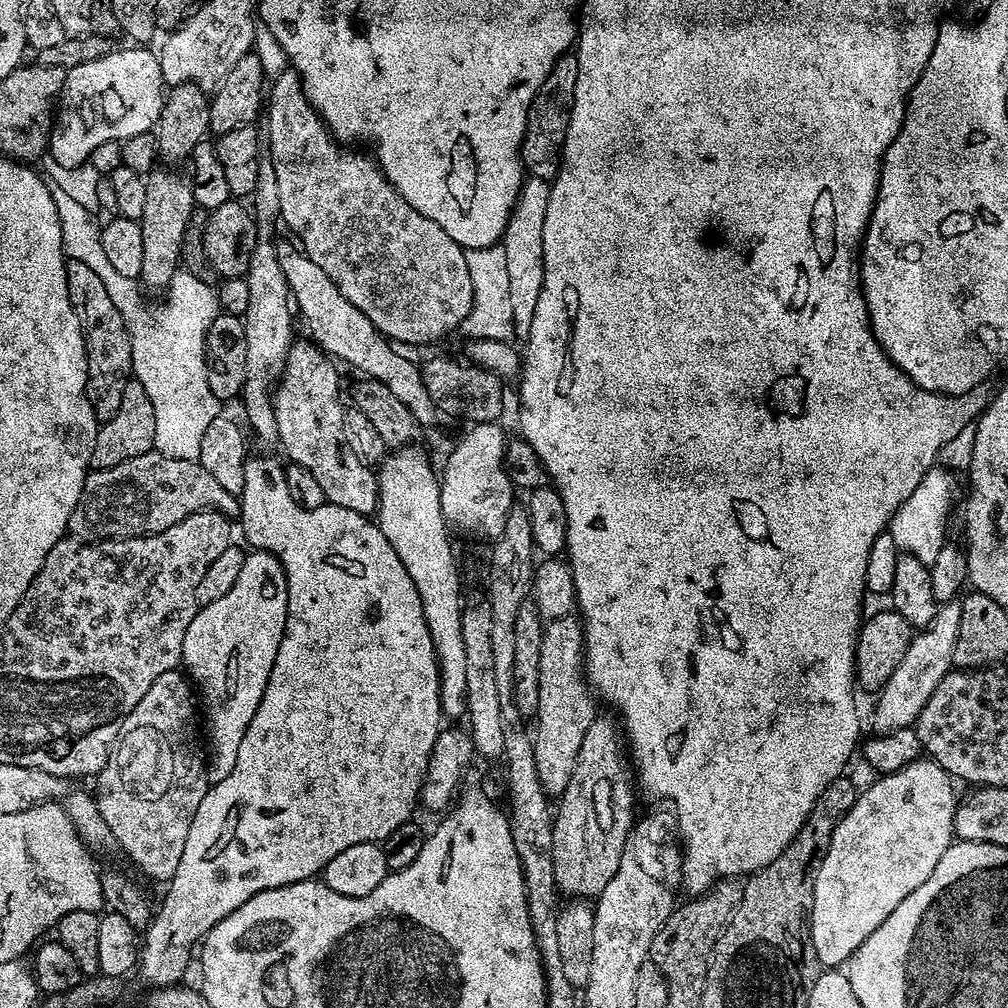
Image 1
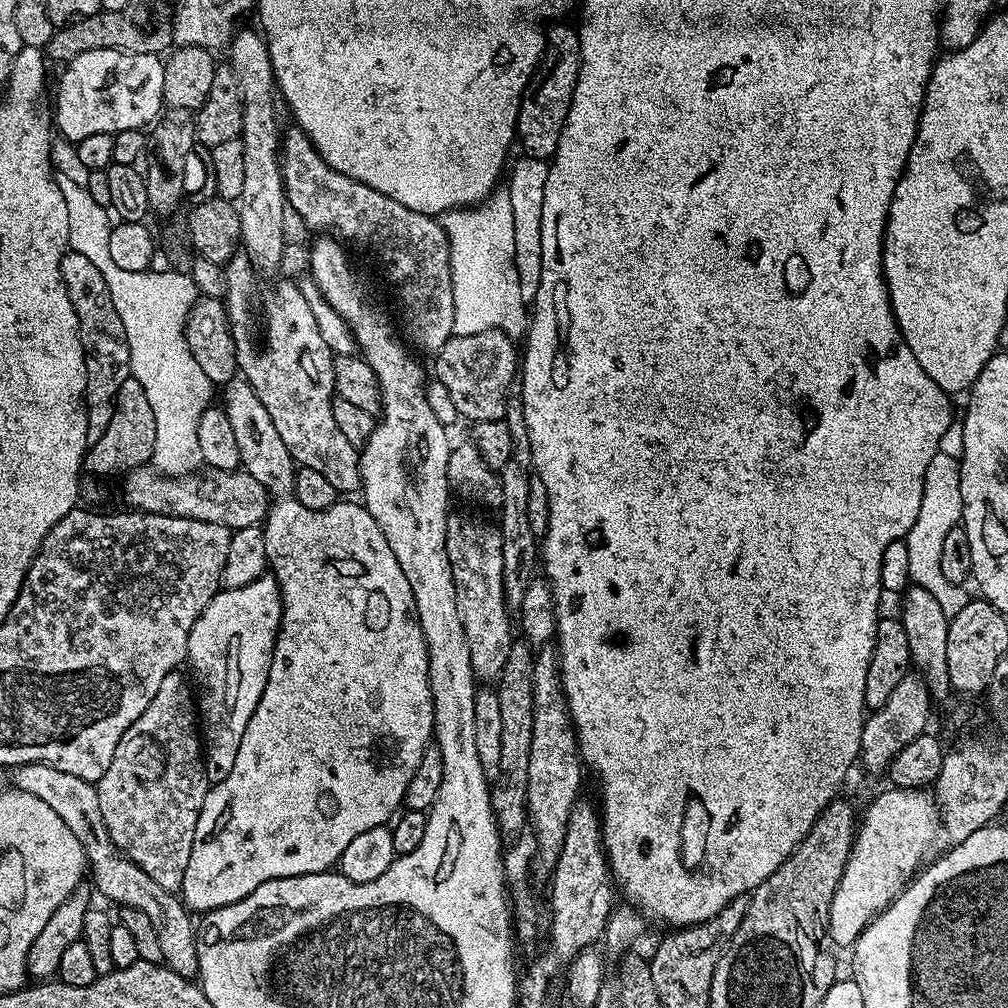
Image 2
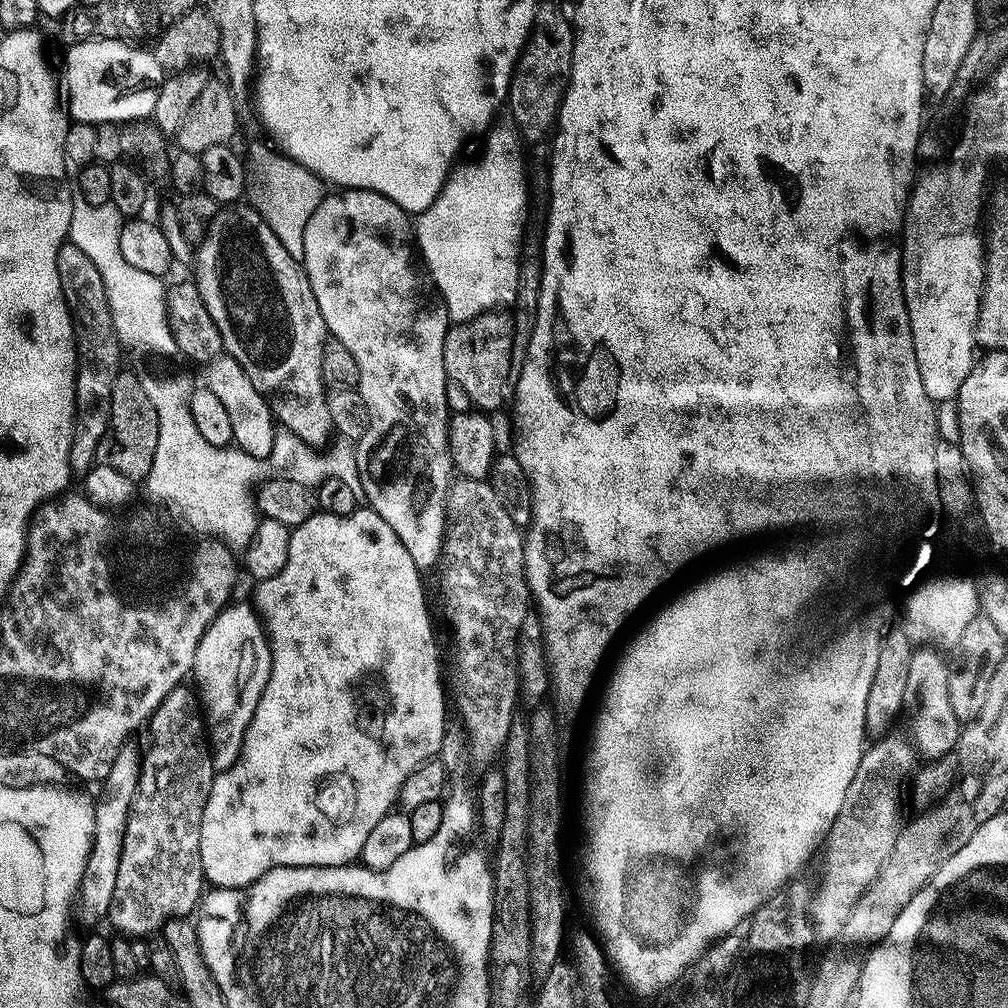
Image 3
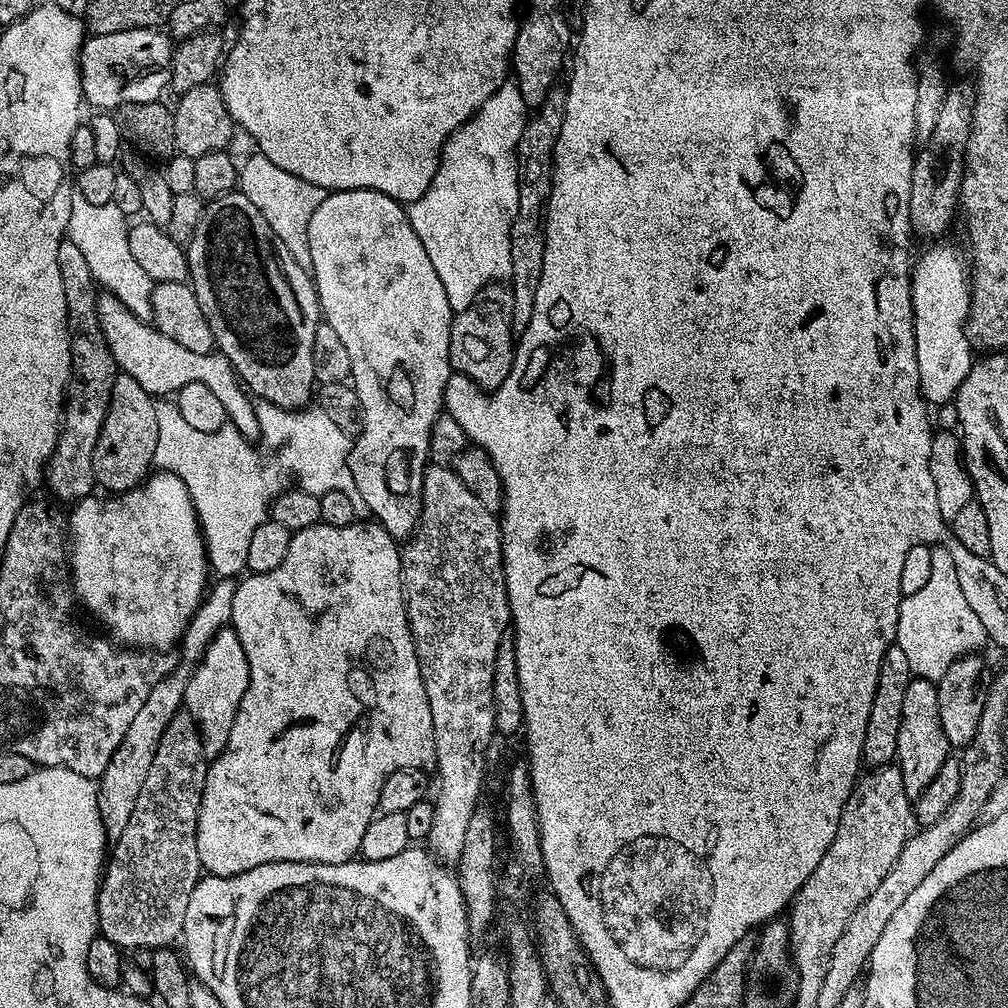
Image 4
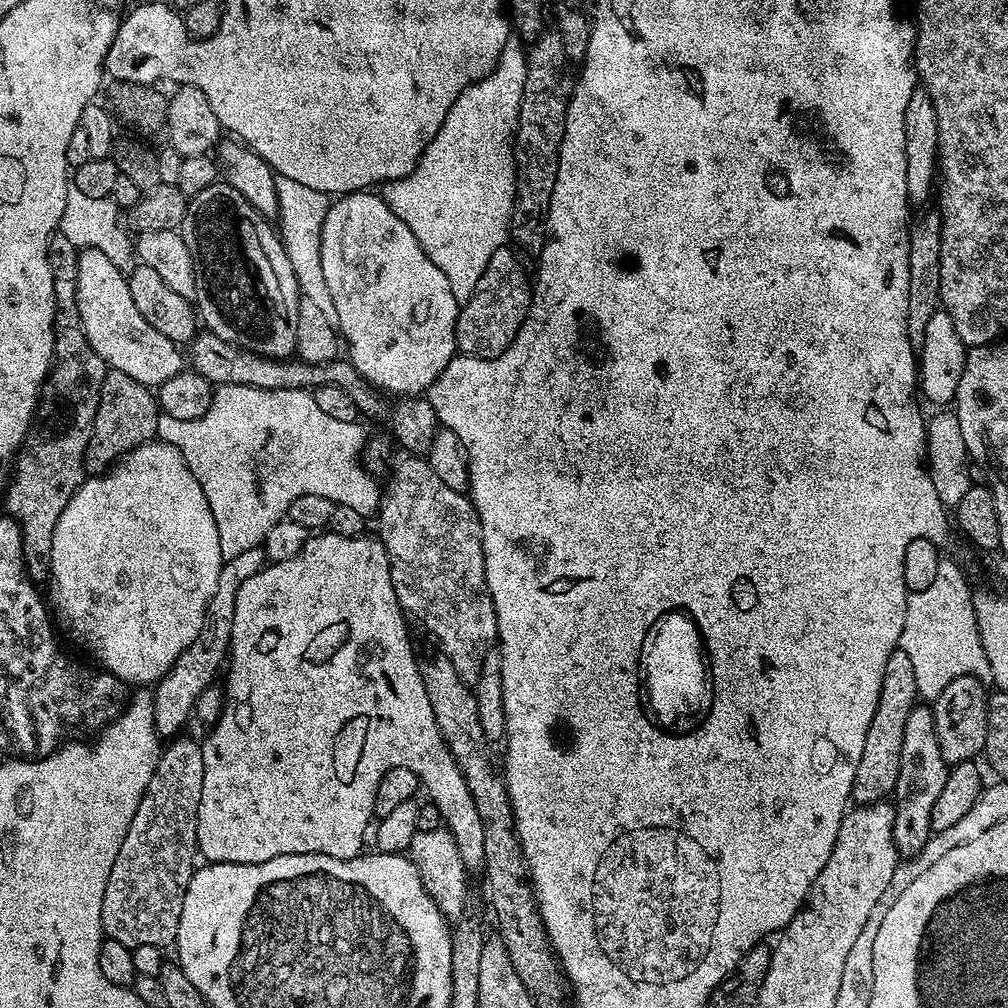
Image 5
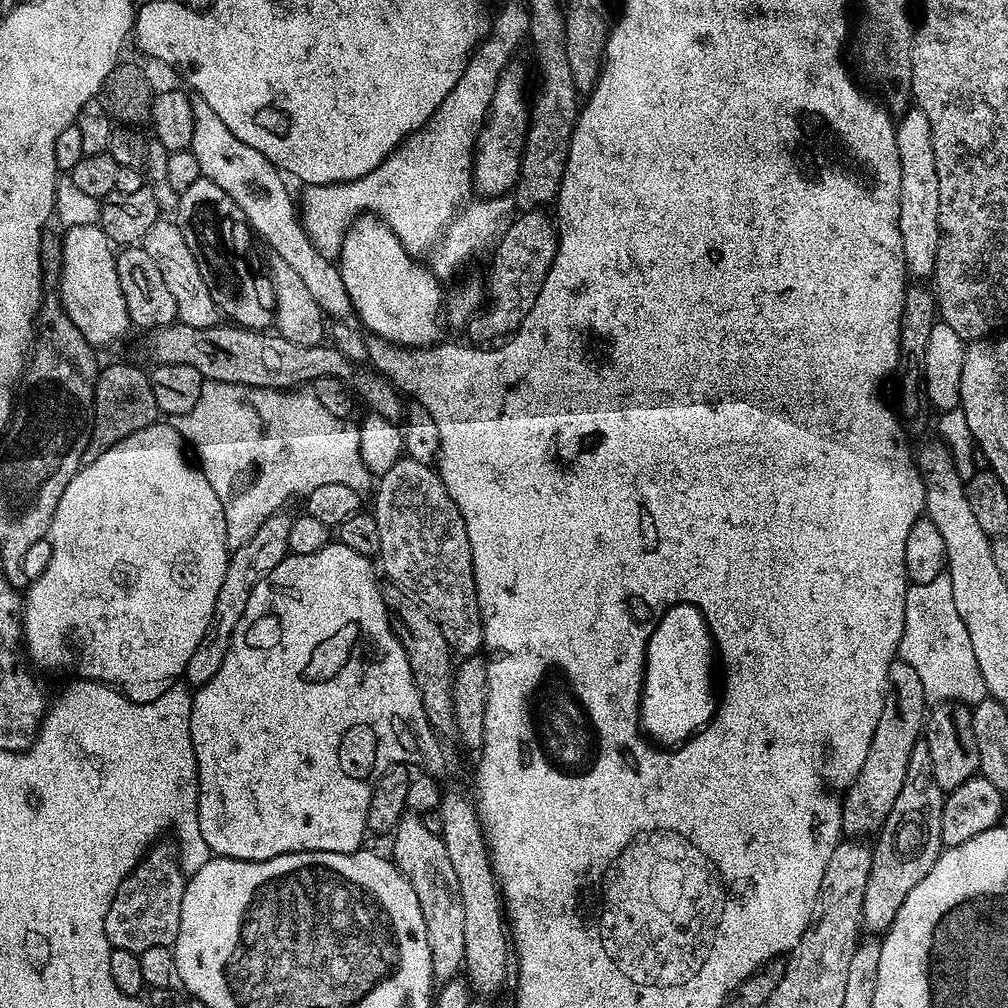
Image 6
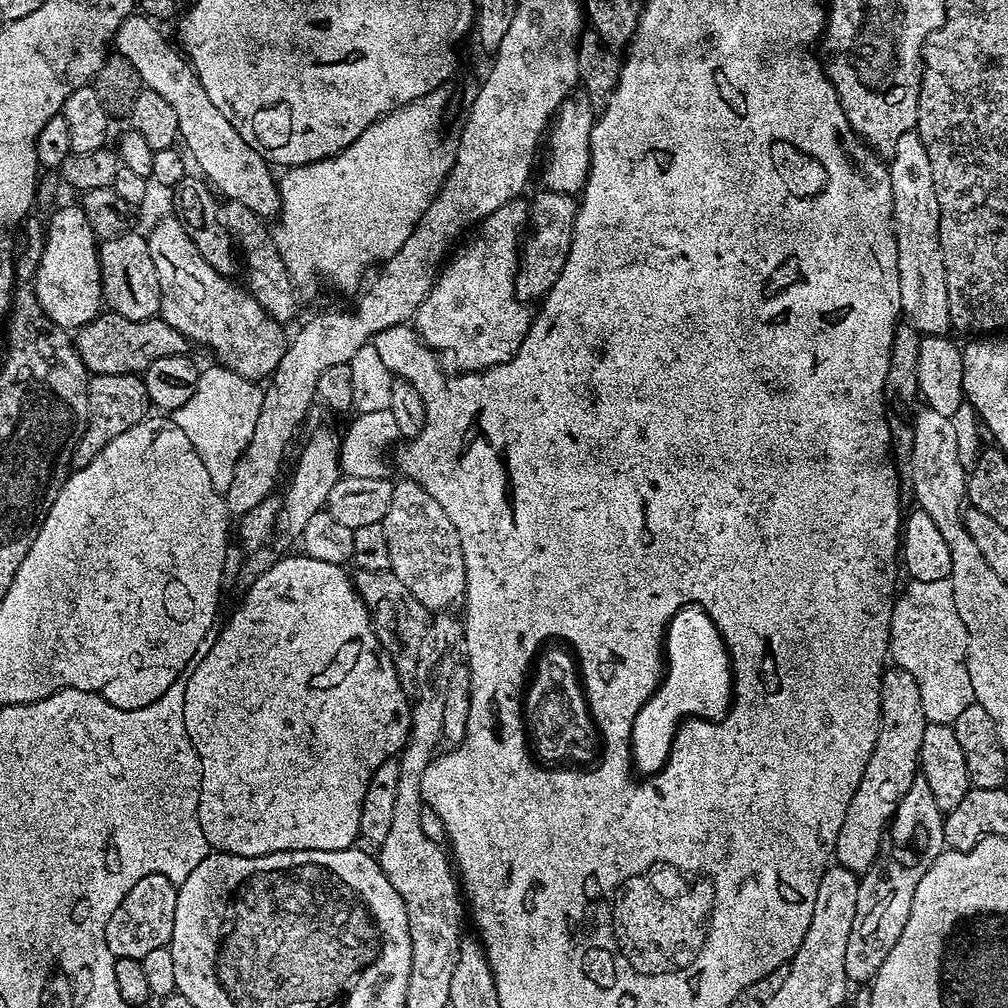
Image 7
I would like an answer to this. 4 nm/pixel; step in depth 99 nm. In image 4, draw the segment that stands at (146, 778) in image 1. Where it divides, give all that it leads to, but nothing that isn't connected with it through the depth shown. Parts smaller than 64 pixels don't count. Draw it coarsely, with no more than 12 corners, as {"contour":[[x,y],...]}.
{"contour":[[183,710],[96,896],[121,950],[181,939],[210,761]]}

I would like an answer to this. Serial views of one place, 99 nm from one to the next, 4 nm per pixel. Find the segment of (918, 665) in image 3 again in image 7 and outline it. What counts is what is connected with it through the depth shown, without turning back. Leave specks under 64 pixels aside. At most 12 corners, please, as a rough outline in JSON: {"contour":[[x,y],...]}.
{"contour":[[918,774],[859,877],[846,942],[853,985],[872,981],[945,851]]}

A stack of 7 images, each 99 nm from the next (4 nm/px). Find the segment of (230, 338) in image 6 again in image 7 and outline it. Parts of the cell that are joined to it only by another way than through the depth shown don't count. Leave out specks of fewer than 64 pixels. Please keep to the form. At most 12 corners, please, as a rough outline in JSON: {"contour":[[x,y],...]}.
{"contour":[[101,311],[75,329],[92,374],[140,374],[190,342],[158,316]]}

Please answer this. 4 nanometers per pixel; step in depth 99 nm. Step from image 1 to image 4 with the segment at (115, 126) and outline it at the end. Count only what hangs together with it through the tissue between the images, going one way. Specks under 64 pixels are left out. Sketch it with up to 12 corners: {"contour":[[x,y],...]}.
{"contour":[[154,28],[89,35],[80,90],[96,110],[154,103],[174,44]]}

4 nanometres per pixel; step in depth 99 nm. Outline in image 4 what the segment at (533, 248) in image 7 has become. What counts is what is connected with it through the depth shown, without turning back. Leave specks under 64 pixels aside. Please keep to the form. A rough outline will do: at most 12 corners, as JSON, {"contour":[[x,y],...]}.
{"contour":[[511,287],[455,313],[448,361],[482,389],[512,369]]}

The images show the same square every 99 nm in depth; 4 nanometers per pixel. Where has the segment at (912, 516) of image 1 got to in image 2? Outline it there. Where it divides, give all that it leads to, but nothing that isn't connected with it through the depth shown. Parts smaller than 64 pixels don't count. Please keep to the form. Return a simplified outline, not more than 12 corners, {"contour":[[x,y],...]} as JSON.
{"contour":[[936,451],[909,530],[912,584],[950,618],[970,599],[939,566],[964,514],[960,461]]}

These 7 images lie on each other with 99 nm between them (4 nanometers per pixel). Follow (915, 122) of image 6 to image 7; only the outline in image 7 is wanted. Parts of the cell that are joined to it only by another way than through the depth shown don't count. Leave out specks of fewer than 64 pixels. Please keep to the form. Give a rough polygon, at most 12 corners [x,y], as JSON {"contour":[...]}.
{"contour":[[916,131],[892,151],[892,233],[903,319],[952,319],[930,158]]}

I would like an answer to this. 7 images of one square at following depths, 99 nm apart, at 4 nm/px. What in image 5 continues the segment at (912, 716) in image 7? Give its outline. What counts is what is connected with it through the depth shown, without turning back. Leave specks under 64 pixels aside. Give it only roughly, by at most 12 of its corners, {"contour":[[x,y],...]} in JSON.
{"contour":[[886,658],[878,710],[866,730],[852,800],[896,791],[902,737],[918,706],[914,665]]}

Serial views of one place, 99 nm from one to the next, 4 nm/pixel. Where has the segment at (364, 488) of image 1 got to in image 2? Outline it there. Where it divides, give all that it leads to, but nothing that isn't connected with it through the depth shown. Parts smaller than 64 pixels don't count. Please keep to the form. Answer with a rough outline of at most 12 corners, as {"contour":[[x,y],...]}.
{"contour":[[223,265],[239,375],[301,468],[361,487],[333,352],[291,280]]}

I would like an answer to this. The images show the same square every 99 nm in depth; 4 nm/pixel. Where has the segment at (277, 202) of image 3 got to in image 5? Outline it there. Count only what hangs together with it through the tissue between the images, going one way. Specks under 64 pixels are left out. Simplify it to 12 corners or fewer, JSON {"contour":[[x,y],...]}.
{"contour":[[276,180],[280,232],[301,295],[339,327],[322,268],[331,199]]}

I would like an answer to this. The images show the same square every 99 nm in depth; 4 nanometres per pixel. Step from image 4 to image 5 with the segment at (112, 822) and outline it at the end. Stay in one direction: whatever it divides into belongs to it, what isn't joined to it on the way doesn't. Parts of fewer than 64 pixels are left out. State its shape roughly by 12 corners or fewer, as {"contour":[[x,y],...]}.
{"contour":[[263,547],[225,559],[204,628],[155,685],[154,726],[172,738],[217,683],[246,578]]}

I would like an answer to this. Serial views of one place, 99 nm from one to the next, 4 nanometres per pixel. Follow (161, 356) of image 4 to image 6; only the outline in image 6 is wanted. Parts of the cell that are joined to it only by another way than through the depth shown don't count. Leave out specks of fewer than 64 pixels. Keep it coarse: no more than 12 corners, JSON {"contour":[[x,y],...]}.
{"contour":[[99,223],[71,225],[58,291],[93,346],[130,329],[116,252]]}

